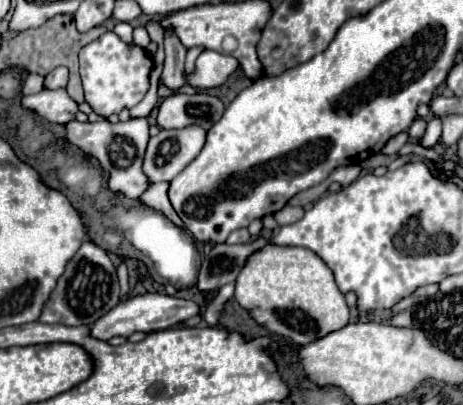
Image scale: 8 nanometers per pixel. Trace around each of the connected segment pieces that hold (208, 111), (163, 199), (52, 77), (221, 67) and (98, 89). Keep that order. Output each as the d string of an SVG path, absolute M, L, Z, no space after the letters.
M196 92L196 94L172 94L168 96L158 110L158 126L186 128L186 126L202 126L210 130L224 114L224 102L212 92Z
M160 182L160 184L150 184L148 188L146 188L146 192L138 198L144 206L148 206L148 208L152 208L152 210L156 210L156 212L162 212L168 220L174 220L174 224L176 226L184 226L180 220L178 220L178 216L176 216L176 212L174 212L174 208L172 208L172 204L170 204L170 200L168 200L168 182Z
M64 66L60 68L54 68L52 72L48 72L44 76L44 88L50 88L50 90L56 90L56 88L64 88L68 82L68 70Z
M204 50L198 60L196 60L196 68L194 72L188 76L188 84L198 88L198 90L212 90L212 88L220 88L238 68L238 60L228 56L228 54L220 54L214 50Z
M112 30L104 32L98 40L86 44L78 52L78 62L80 62L84 98L90 104L92 112L104 118L112 114L120 114L124 108L130 110L144 98L144 94L150 88L150 72L154 66L152 56L136 44L126 44Z

